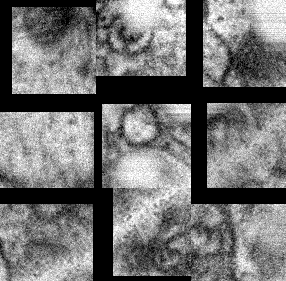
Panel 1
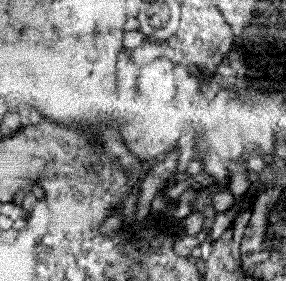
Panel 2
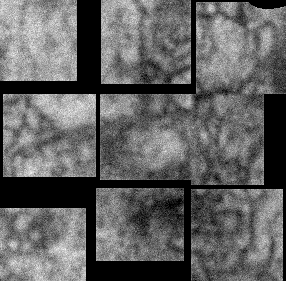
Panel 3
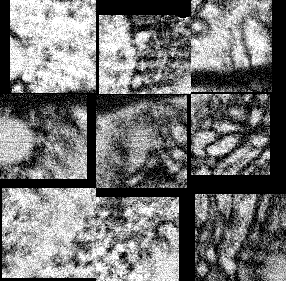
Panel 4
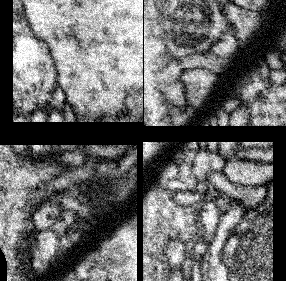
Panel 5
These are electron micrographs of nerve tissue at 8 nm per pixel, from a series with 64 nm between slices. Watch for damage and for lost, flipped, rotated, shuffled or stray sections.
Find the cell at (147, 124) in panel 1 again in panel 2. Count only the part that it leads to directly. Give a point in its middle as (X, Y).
(158, 78)

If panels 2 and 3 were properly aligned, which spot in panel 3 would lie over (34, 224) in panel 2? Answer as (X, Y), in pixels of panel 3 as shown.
(34, 272)

